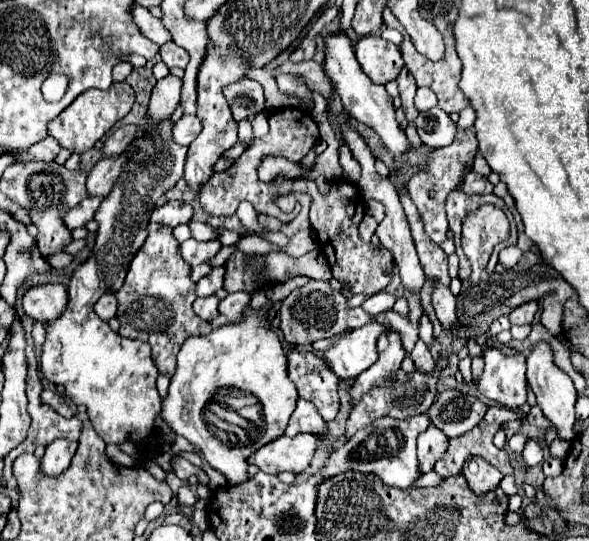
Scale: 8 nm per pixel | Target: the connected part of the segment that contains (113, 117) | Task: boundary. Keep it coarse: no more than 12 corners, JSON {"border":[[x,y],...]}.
{"border":[[128,83],[82,93],[48,135],[86,153],[134,105]]}

